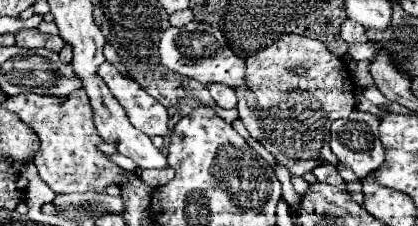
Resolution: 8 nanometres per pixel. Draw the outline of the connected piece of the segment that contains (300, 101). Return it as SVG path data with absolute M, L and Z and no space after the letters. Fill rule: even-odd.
M287 34L273 46L261 48L257 54L247 58L247 76L243 88L237 88L237 110L249 134L261 142L275 160L289 170L293 176L313 172L321 164L339 164L329 148L331 124L341 116L349 116L355 110L353 82L345 62L333 56L321 40L313 40L299 34ZM293 68L303 68L303 74L293 74Z

